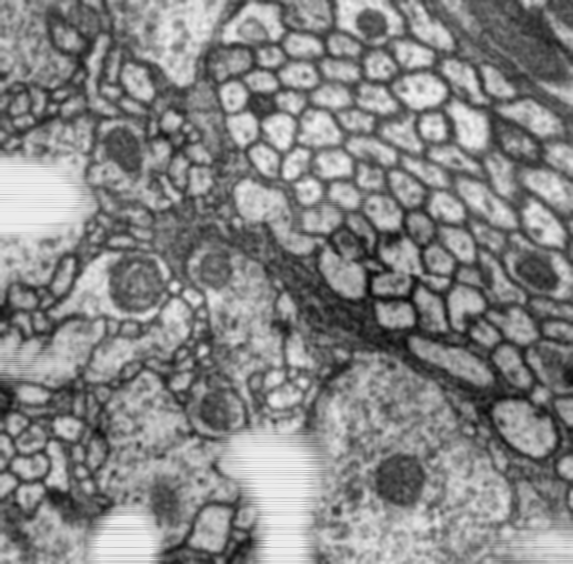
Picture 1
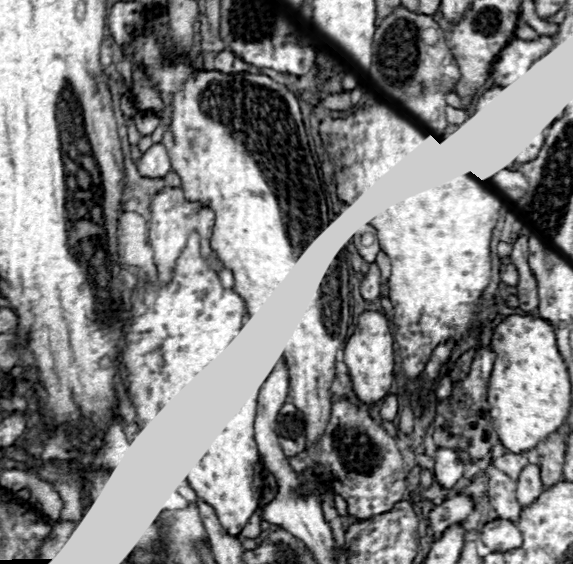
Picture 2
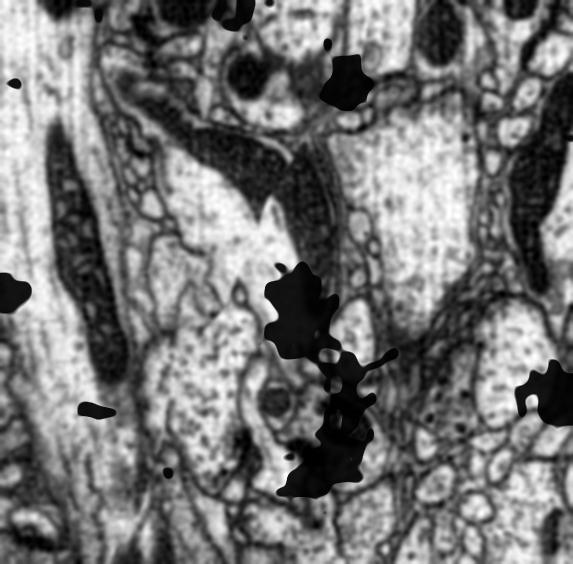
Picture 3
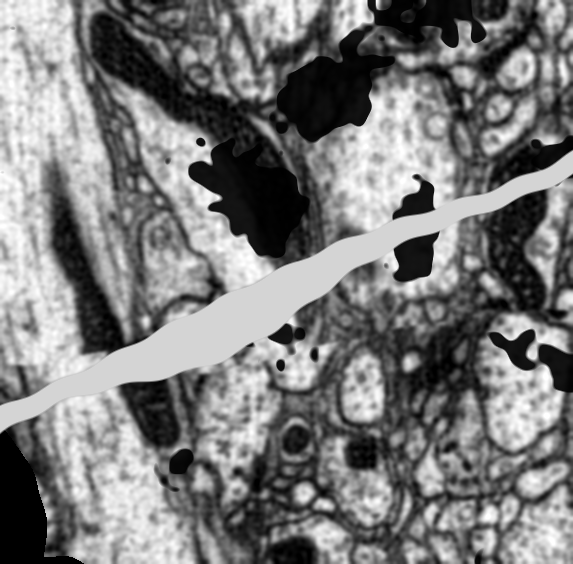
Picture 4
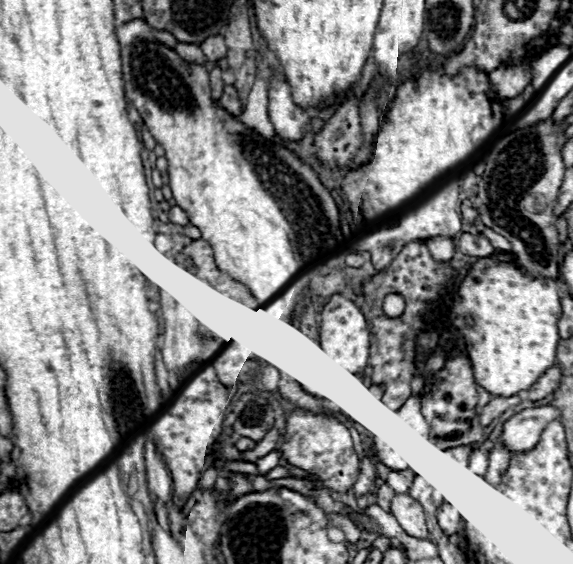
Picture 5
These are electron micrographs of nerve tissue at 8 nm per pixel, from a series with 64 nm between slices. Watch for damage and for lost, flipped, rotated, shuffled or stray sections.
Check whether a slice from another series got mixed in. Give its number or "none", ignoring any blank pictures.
1

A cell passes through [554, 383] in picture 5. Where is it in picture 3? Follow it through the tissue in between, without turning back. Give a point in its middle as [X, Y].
[522, 433]

